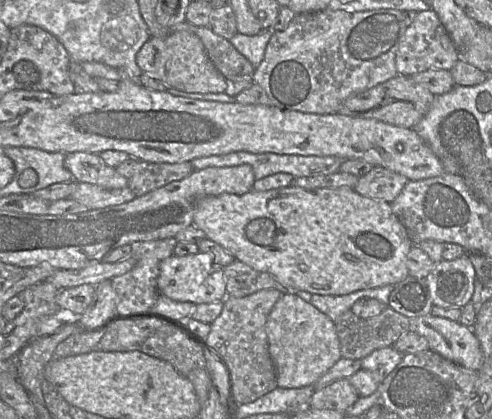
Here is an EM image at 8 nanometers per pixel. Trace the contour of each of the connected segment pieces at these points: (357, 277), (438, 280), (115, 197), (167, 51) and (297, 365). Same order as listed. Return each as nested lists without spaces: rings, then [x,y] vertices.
[[[286,186],[275,189],[256,191],[250,190],[243,195],[223,193],[217,196],[205,196],[196,201],[193,215],[193,225],[201,229],[206,238],[222,246],[238,261],[251,268],[265,272],[278,280],[282,285],[307,291],[318,295],[346,295],[358,290],[377,288],[384,285],[395,285],[408,275],[406,256],[413,243],[404,225],[392,212],[390,204],[382,199],[373,199],[358,194],[346,186],[339,188],[308,189],[298,186]]]
[[[467,253],[454,260],[441,260],[425,277],[434,306],[462,308],[473,296],[476,274]]]
[[[80,182],[70,198],[88,207],[89,210],[106,208],[129,202],[135,198],[129,187],[122,189],[106,189],[101,186]]]
[[[173,32],[165,37],[150,37],[136,54],[136,64],[143,73],[162,81],[167,88],[189,93],[224,93],[226,78],[214,67],[207,51],[195,34]]]
[[[284,293],[275,303],[267,316],[266,334],[277,385],[281,388],[313,385],[342,357],[334,322],[295,294]]]

